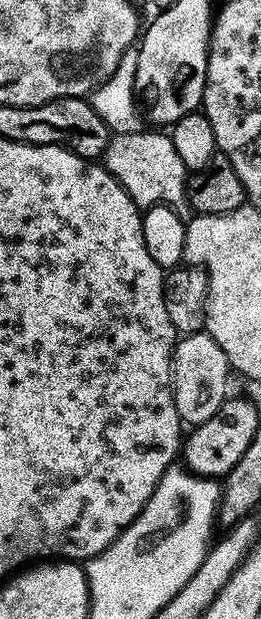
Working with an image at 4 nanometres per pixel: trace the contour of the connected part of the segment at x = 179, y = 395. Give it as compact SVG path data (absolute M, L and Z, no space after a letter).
M206 331L194 332L178 339L173 350L173 397L176 412L184 425L197 427L215 414L228 397L229 374L231 367L226 353Z

